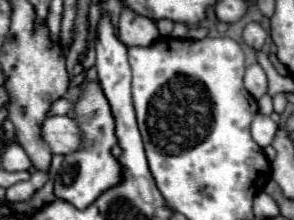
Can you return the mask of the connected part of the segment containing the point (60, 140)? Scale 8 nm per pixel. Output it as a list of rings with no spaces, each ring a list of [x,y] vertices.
[[[70,115],[46,117],[42,123],[42,139],[48,143],[52,153],[68,155],[76,145],[80,145],[80,129]]]

